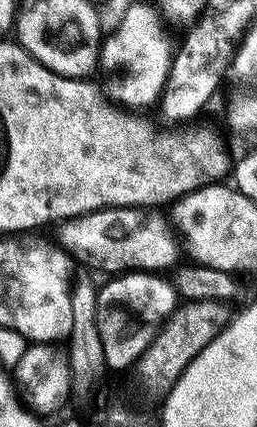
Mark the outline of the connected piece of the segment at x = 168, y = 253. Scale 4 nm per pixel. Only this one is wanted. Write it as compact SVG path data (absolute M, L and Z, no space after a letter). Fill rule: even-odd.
M112 206L93 210L91 214L82 214L79 218L68 218L57 227L57 245L75 263L80 262L78 264L94 272L103 270L106 276L127 272L162 272L158 270L167 267L168 270L179 261L180 244L175 237L169 238L150 214L153 213L133 206Z

